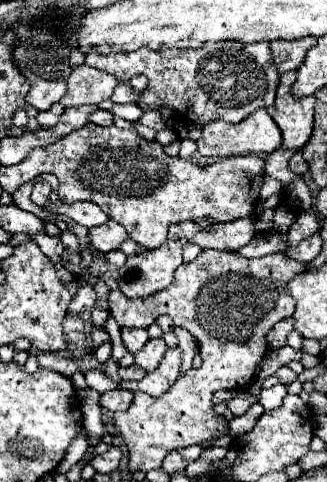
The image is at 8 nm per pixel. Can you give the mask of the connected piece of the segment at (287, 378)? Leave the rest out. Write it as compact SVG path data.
M280 367L272 377L268 377L268 379L264 381L264 387L272 387L272 385L276 385L276 383L290 385L292 381L296 381L296 373L294 373L292 369L288 369L288 367Z

